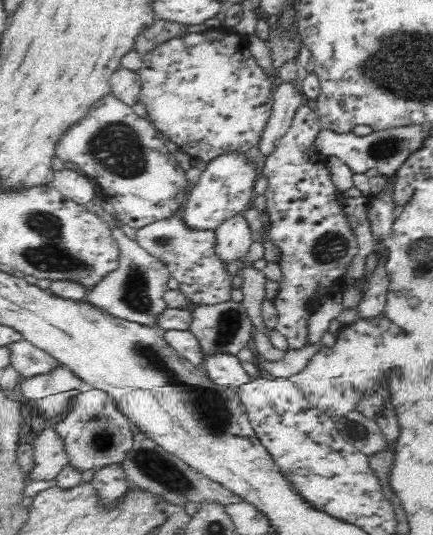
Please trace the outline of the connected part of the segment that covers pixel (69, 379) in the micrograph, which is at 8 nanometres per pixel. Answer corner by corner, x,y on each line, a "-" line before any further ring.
60,366
47,374
20,379
18,385
27,399
38,400
42,397
55,395
55,393
61,393
61,391
79,389
83,382
67,367

